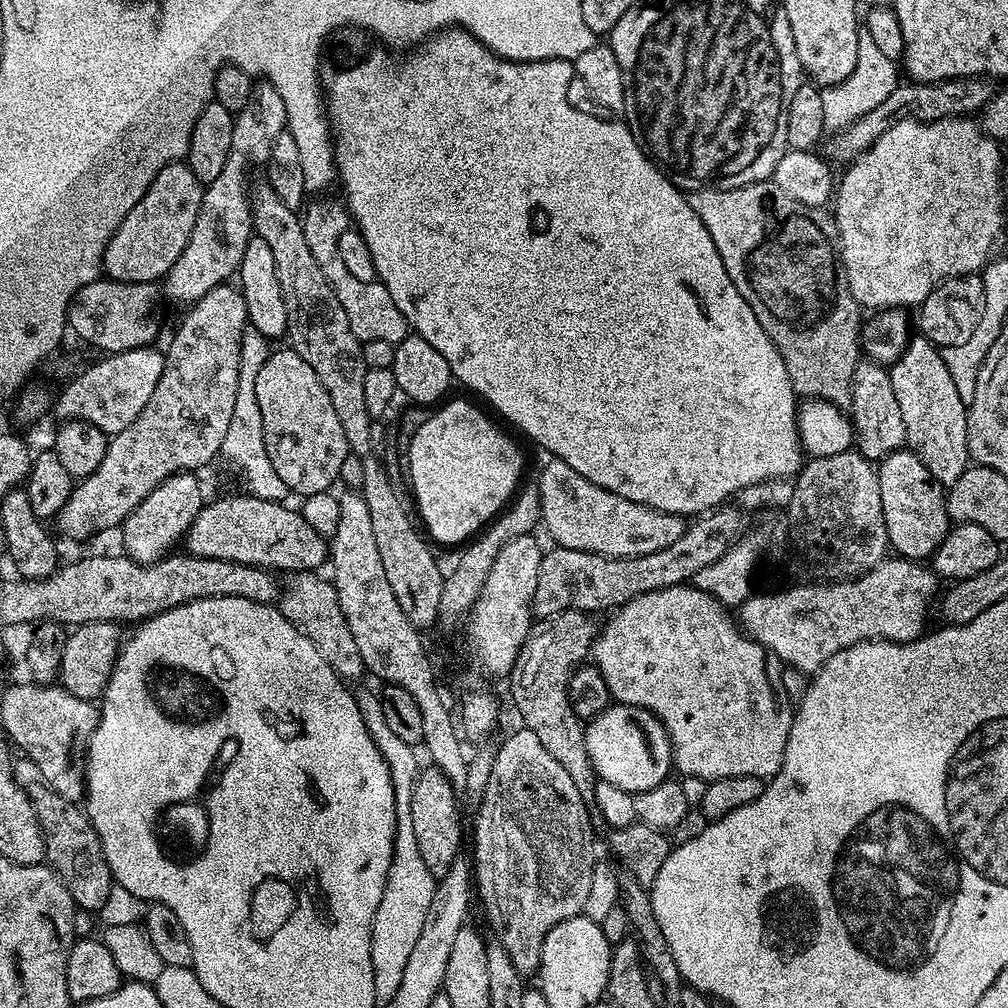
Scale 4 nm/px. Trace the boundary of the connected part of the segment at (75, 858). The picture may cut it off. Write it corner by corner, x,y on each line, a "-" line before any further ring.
21,755
12,761
12,773
21,788
32,799
38,822
44,831
44,854
53,872
71,894
77,909
93,914
99,913
106,906
114,885
112,871
106,862
102,842
88,820
88,813
83,807
66,802
42,778
42,770
30,762
30,758

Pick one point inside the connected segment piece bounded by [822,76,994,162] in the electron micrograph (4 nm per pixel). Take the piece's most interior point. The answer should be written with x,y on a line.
945,99

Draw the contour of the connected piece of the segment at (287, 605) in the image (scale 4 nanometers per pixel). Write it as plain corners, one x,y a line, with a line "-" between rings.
315,571
298,572
287,577
288,589
283,589
278,600
280,613
300,631
310,638
314,646
326,658
326,662
345,682
353,682
366,669
362,662
362,654
358,654
358,646
354,642
354,634
350,634
350,626
342,614
339,602
336,601
336,585
327,579
319,580

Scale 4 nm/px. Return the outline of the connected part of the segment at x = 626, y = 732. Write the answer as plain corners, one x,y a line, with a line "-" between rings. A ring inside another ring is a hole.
613,703
607,710
599,712
592,720
587,721
584,741
597,777
614,786
622,786
622,790
633,794
658,786
663,780
669,779
674,768
672,740
668,737
668,731
664,729
663,722
654,713
647,712
644,708
635,708
632,704

